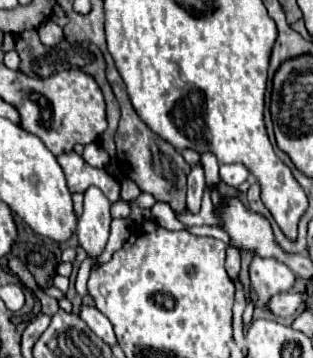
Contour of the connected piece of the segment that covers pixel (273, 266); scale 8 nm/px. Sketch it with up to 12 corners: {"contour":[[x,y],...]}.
{"contour":[[254,257],[250,281],[262,303],[290,291],[296,275],[276,259]]}

